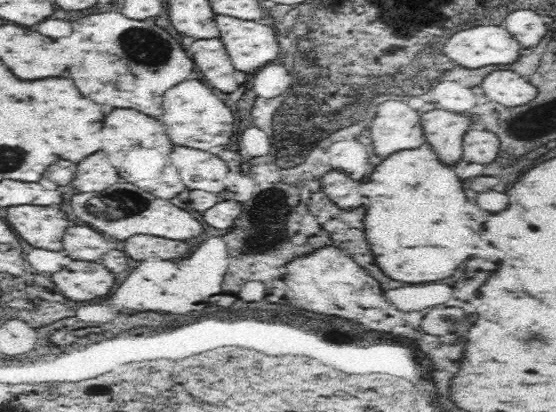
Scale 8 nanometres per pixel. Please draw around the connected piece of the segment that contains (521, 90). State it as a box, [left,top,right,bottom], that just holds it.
[482,70,538,106]

